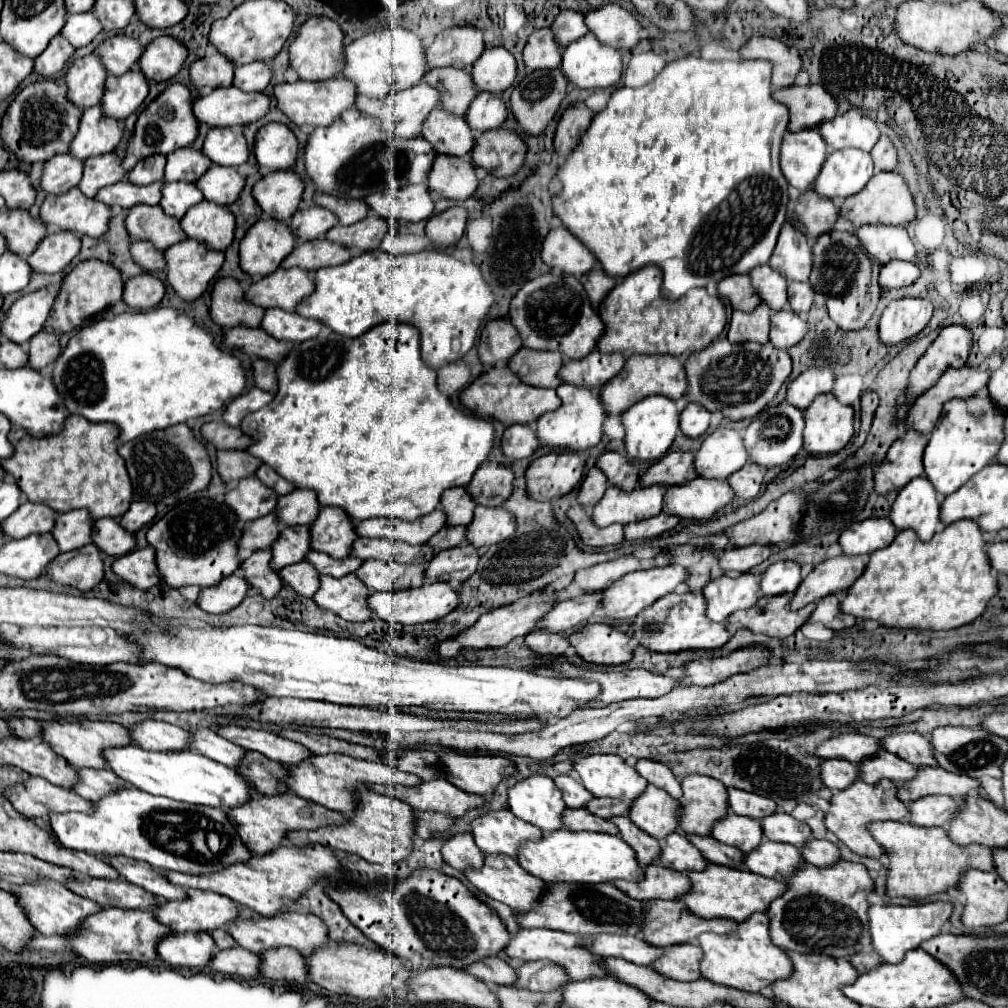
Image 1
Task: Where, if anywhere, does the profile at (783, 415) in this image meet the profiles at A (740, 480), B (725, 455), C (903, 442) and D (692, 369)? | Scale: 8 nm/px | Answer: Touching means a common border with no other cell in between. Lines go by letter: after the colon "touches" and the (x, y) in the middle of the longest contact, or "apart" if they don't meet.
A: touches (755, 462)
B: touches (747, 452)
C: apart
D: touches (762, 411)

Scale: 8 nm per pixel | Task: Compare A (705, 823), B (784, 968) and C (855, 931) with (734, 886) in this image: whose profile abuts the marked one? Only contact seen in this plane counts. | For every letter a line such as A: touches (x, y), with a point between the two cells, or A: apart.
A: apart
B: touches (750, 915)
C: touches (777, 897)

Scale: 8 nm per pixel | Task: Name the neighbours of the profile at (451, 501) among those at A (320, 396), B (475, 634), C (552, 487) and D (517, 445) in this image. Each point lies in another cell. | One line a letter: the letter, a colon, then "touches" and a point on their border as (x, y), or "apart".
A: touches (448, 489)
B: apart
C: apart
D: apart

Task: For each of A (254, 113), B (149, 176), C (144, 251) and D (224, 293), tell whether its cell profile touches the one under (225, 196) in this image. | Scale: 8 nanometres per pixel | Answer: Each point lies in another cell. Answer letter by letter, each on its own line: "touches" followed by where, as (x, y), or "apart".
A: apart
B: apart
C: apart
D: apart

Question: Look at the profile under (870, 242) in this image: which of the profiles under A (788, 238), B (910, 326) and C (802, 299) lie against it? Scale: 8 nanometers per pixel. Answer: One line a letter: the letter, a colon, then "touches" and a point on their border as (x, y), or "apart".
A: apart
B: apart
C: apart

